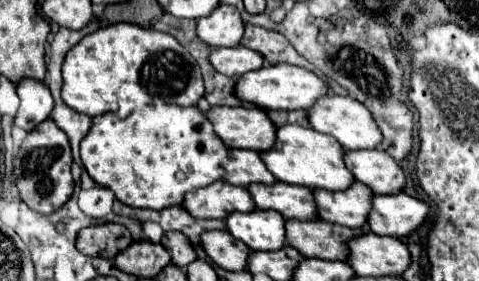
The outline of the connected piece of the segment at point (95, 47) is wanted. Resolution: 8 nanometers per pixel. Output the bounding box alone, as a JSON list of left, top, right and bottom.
[61,23,205,117]

